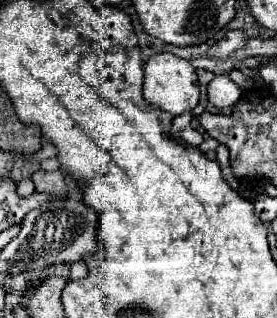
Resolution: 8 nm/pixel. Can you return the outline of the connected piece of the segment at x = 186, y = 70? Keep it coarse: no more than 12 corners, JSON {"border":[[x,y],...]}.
{"border":[[171,53],[145,63],[143,99],[173,117],[201,91],[193,65]]}

